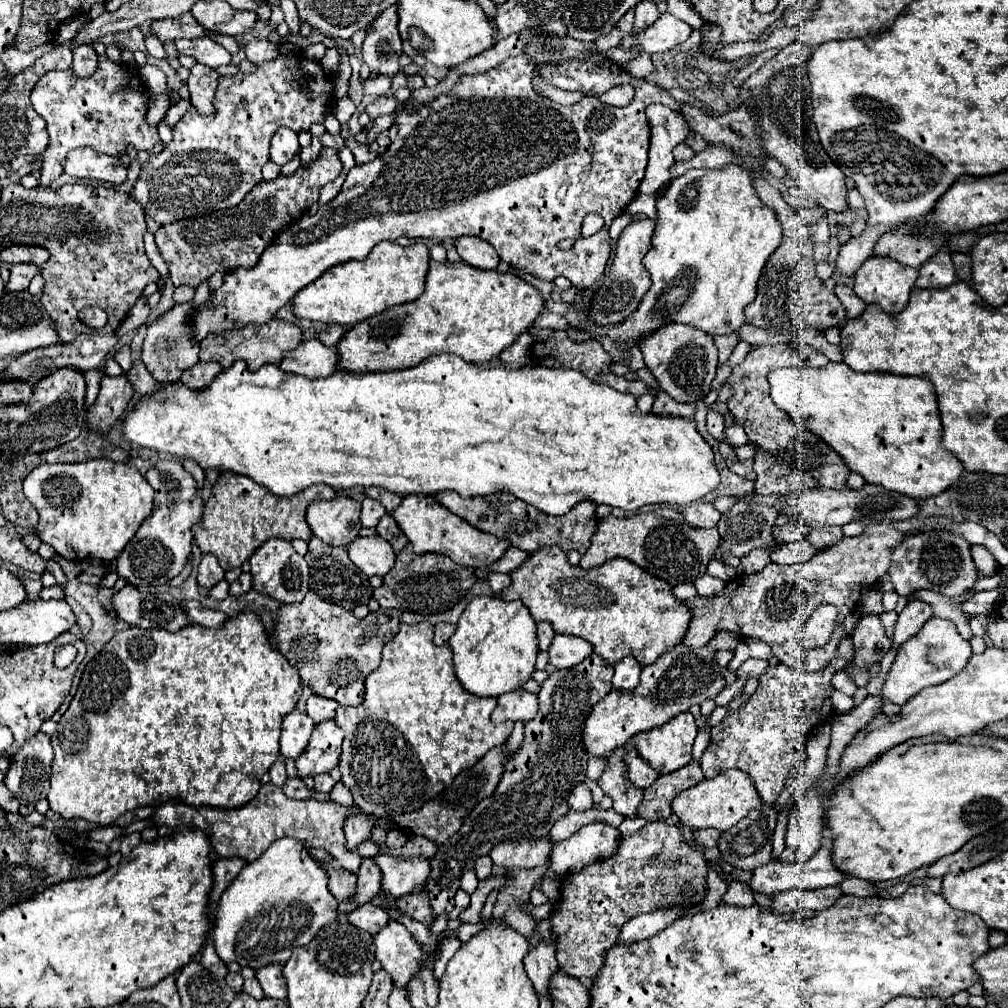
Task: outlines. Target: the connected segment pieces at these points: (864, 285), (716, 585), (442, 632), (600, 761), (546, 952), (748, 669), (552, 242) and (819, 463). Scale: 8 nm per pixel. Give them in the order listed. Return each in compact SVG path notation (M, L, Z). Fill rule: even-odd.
M871 256L855 274L855 294L865 304L877 304L883 312L899 314L915 288L917 270L895 260Z
M703 574L703 576L701 576L699 580L695 580L693 584L695 584L695 588L697 588L699 596L705 596L705 598L719 594L719 592L723 590L723 586L725 586L725 582L723 582L723 580L713 578L713 576L709 576L709 574Z
M445 622L437 624L437 626L435 626L433 644L437 644L437 646L445 646L445 644L447 644L447 640L451 638L451 634L453 634L453 632L455 632L455 626L453 626L453 624L445 624Z
M591 758L589 760L589 766L587 766L587 778L597 780L603 774L603 770L605 770L607 764L609 764L607 758Z
M539 942L537 946L533 946L525 958L525 972L529 976L529 980L533 982L537 994L545 996L547 1000L553 1002L551 996L551 976L557 972L557 960L555 960L555 944L547 944L547 942Z
M745 660L741 666L739 666L739 670L737 670L737 674L739 674L739 678L743 678L743 680L749 680L751 676L759 676L759 672L763 672L767 668L767 660Z
M599 52L583 54L561 66L543 66L539 78L555 88L583 92L585 96L573 106L561 106L541 96L533 90L535 64L525 56L515 56L485 74L463 76L451 92L437 96L431 104L417 108L407 106L389 128L391 144L379 158L351 168L341 192L313 216L305 214L297 224L279 232L277 240L263 252L257 266L237 268L225 274L223 286L215 290L211 300L197 308L193 316L195 338L203 340L209 332L219 334L241 324L263 324L327 268L349 260L365 260L375 244L381 240L397 240L399 236L443 240L473 234L493 244L501 260L531 272L537 278L555 280L557 276L565 276L579 290L593 286L603 276L611 254L609 226L637 196L637 188L643 180L649 148L645 108L653 102L675 110L679 108L665 88L633 78ZM619 84L631 84L635 88L633 102L623 108L605 106L599 96ZM593 160L601 160L597 178L591 174ZM589 212L599 214L605 224L597 234L585 238L581 234L581 224ZM565 238L573 240L573 246L569 250L559 250L557 244Z
M765 344L751 350L745 360L733 366L727 384L733 390L727 406L735 418L735 424L743 426L749 444L755 448L753 472L755 472L755 490L759 494L787 494L799 492L799 488L843 488L847 486L849 468L839 456L829 448L825 440L819 440L813 432L801 432L787 412L779 410L769 398L767 374L783 366L827 366L829 358L815 348L803 346L795 348L793 344Z

